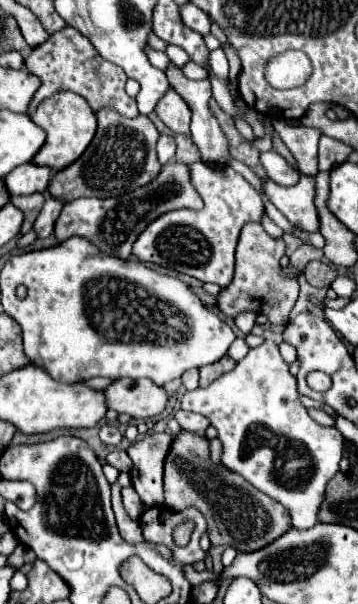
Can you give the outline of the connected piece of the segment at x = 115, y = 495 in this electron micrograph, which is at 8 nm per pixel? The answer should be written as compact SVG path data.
M114 483L112 485L112 509L114 509L114 515L116 515L116 521L118 521L118 529L120 529L120 535L124 541L128 543L144 543L144 535L142 535L142 529L138 523L134 523L132 519L128 519L124 507L122 507L122 499L120 499L120 485Z

